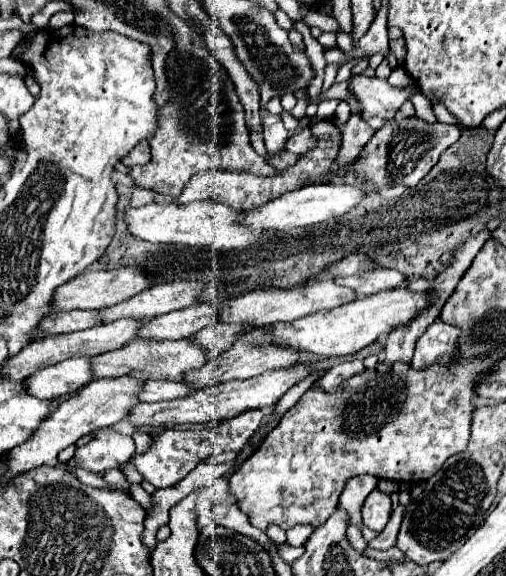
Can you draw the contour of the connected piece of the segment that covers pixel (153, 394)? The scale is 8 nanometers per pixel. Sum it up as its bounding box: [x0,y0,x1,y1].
[136,380,192,402]

